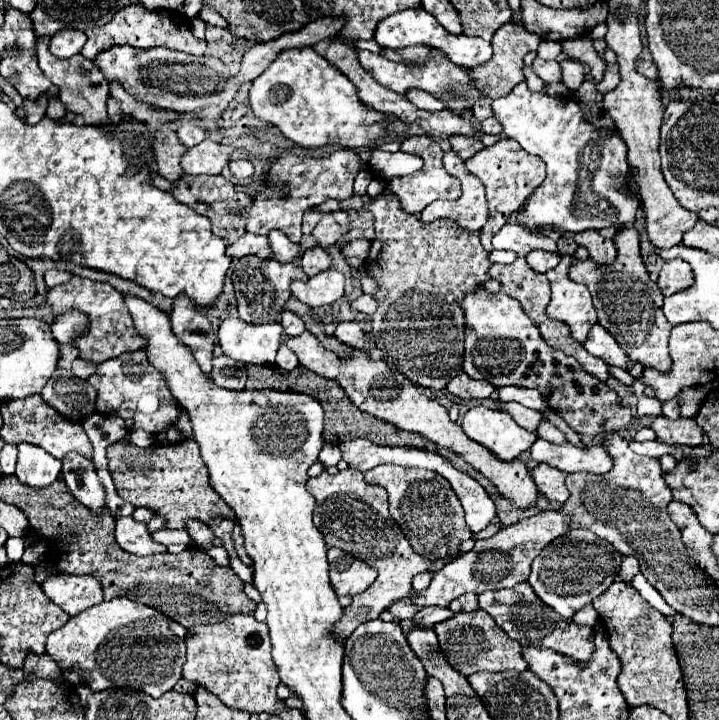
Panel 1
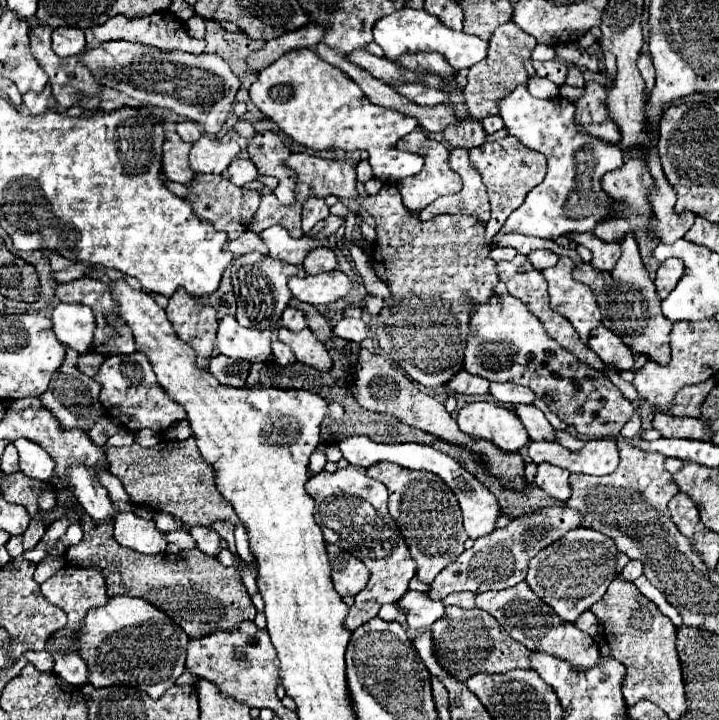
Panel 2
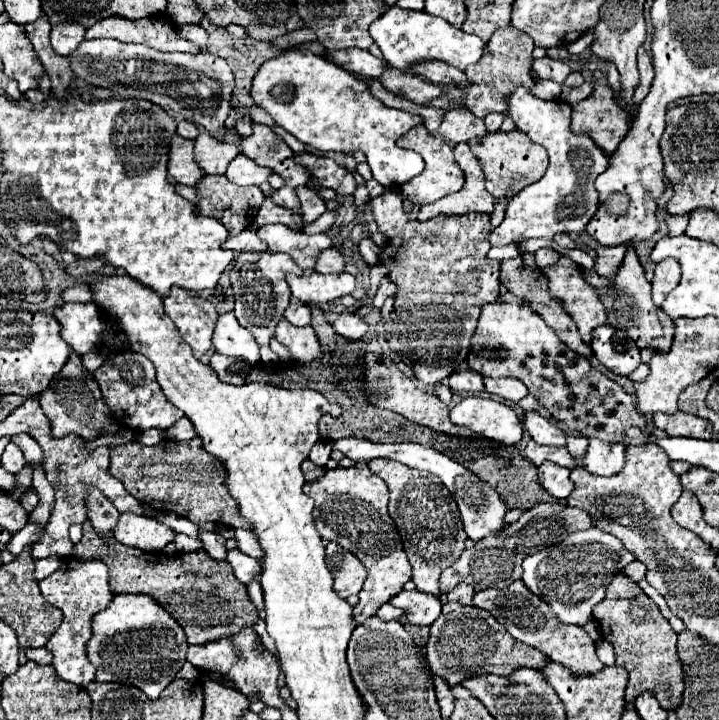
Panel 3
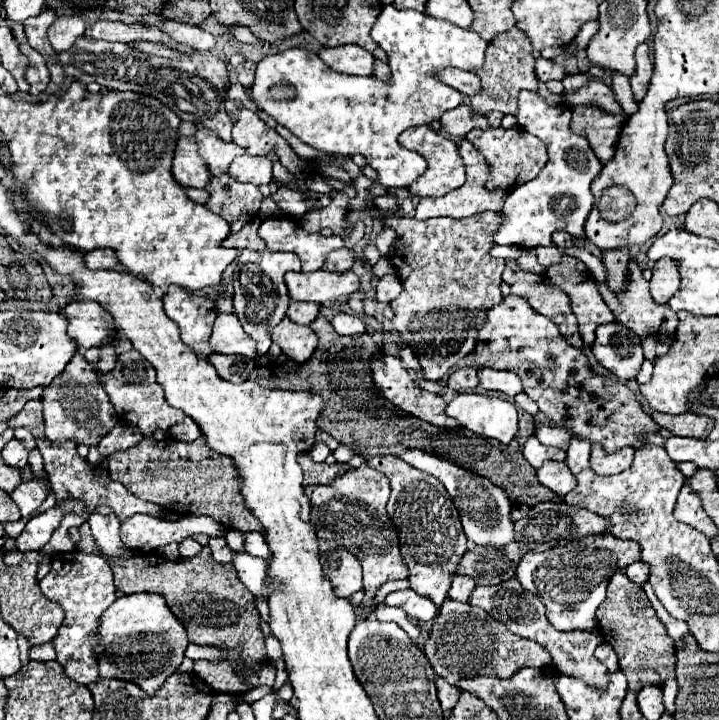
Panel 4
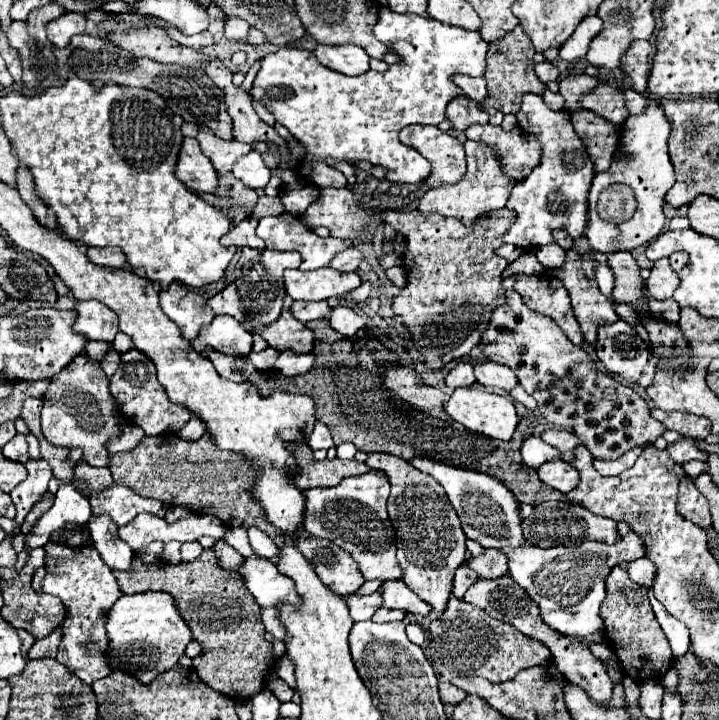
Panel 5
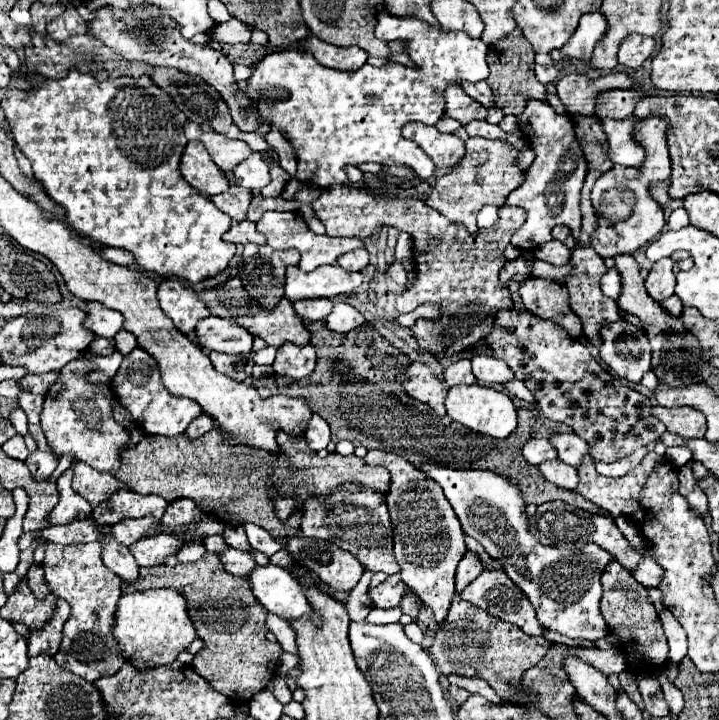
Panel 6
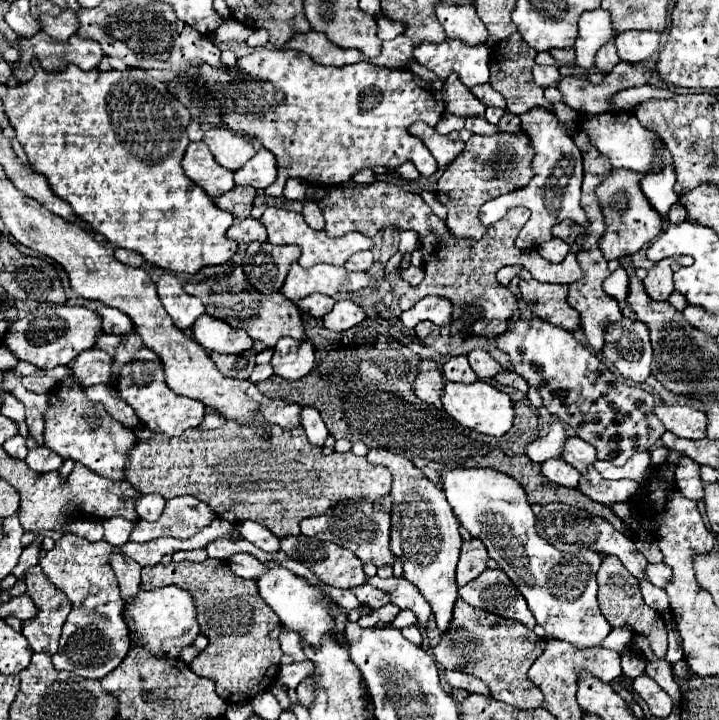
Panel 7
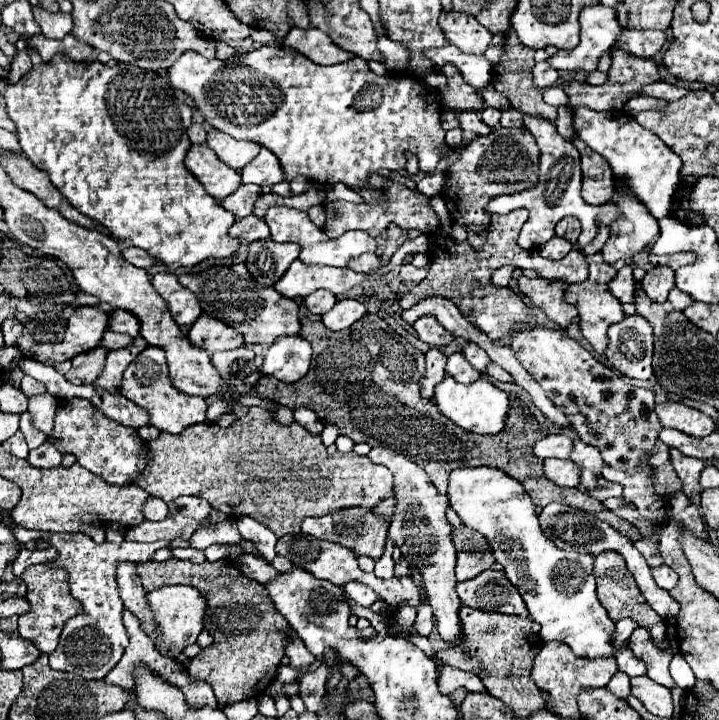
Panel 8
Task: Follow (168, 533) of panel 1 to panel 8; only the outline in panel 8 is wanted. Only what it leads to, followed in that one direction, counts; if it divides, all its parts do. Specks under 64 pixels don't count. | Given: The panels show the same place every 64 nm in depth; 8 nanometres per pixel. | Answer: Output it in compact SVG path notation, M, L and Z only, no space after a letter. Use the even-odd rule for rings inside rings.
M180 548L180 550L172 550L174 558L180 558L180 560L190 560L190 562L196 562L196 564L202 564L206 558L204 558L204 552L202 550L196 550L196 548Z

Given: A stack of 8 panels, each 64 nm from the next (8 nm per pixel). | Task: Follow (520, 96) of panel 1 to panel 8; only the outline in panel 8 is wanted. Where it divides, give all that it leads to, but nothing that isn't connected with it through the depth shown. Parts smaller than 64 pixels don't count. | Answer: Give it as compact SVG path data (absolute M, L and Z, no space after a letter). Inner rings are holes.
M526 114L524 128L528 128L534 134L534 138L540 146L540 172L538 172L540 182L532 190L494 198L489 202L487 210L491 215L509 214L520 208L526 208L530 212L530 216L524 222L520 236L518 236L518 246L522 246L524 250L532 250L532 246L542 246L544 242L548 242L554 236L554 226L564 216L576 216L580 220L582 229L577 243L580 248L584 248L588 242L594 240L594 236L602 224L610 226L616 218L622 216L620 206L614 202L606 202L606 204L596 206L596 204L588 204L582 200L582 196L580 196L580 154L572 142L564 140L556 132L554 124L550 124L544 118L536 118L536 116Z

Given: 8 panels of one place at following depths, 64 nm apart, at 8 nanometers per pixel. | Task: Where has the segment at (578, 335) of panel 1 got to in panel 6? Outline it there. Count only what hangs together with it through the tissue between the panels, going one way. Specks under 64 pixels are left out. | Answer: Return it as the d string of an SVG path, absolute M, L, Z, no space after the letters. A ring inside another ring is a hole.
M592 246L576 248L576 250L572 252L572 258L570 258L570 260L574 262L574 272L572 272L572 276L564 282L566 288L568 288L568 292L570 292L570 308L580 316L584 336L586 336L588 340L592 340L592 338L598 338L598 336L600 336L602 326L620 320L620 308L618 308L618 304L616 304L612 298L604 296L602 290L600 290L600 278L606 274L608 268L606 268L606 264L604 264L604 258L602 258L596 250L592 250Z

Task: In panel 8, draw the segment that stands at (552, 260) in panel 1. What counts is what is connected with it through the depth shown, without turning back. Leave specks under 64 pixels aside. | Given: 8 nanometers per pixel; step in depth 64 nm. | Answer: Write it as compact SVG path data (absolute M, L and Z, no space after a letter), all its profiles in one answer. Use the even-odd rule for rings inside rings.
M554 236L554 238L550 238L544 246L540 246L538 254L540 254L542 258L548 258L548 260L562 260L572 248L574 248L574 246L572 246L568 240L564 240L564 238L560 238L560 236Z

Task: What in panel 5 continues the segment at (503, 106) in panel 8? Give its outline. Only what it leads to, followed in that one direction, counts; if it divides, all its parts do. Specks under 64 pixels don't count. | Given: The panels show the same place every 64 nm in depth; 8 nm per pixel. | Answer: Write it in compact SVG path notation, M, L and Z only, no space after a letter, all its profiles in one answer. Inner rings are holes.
M456 76L454 82L464 90L464 94L474 102L484 102L488 98L488 88L484 78L468 78L468 76Z

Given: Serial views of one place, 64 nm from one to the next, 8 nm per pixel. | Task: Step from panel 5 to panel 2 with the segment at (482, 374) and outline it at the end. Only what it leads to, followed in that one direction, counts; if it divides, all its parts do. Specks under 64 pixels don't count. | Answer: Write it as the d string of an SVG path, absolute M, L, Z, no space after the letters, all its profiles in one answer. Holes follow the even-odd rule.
M490 382L490 394L506 404L530 404L536 398L532 390L516 382Z

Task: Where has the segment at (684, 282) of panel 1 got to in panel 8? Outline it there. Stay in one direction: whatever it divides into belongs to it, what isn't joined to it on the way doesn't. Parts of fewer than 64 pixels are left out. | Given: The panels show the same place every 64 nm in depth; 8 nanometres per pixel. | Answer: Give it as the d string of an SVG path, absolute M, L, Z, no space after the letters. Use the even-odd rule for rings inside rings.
M660 266L654 268L652 272L648 272L642 280L640 280L642 290L646 292L648 298L652 298L654 302L666 302L668 292L676 286L676 278L674 278L674 270Z

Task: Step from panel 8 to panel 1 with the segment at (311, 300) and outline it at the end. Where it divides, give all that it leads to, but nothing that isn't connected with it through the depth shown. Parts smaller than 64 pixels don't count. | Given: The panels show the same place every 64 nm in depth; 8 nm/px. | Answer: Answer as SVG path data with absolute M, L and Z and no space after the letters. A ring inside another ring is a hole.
M284 310L284 312L282 312L282 320L280 320L280 324L284 326L284 332L286 332L288 336L300 336L300 334L306 330L302 318L300 318L298 314L290 312L290 310Z

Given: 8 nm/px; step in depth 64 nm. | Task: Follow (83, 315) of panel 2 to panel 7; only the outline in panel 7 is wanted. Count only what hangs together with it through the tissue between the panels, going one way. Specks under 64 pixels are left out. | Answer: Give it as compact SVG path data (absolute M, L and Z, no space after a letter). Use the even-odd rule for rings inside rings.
M106 306L98 308L96 312L102 316L102 330L106 334L132 334L134 332L134 324L124 312L116 308L106 308Z

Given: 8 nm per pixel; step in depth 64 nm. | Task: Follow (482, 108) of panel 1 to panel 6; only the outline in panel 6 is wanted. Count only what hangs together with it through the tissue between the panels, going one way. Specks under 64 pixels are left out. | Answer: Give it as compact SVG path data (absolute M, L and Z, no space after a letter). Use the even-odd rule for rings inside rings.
M516 28L512 34L508 34L490 48L488 66L490 66L490 76L486 82L490 84L496 104L498 108L504 110L504 114L518 116L528 100L546 102L546 88L534 78L534 50L530 42L524 38L524 34L520 34L520 28Z

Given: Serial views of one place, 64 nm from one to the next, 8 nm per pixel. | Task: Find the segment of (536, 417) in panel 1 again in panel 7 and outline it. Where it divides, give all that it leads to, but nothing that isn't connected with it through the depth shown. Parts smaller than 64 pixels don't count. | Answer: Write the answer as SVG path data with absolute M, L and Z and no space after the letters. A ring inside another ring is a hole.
M574 436L574 438L566 440L562 460L572 464L574 468L578 468L578 472L582 476L588 476L588 468L598 462L598 456L596 456L596 450L588 442L584 442L582 438Z

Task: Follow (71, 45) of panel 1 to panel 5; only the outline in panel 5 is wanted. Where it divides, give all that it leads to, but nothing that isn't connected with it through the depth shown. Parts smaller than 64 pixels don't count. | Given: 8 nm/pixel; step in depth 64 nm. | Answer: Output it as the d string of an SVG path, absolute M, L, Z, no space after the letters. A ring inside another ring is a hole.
M66 12L60 18L52 20L46 32L48 32L48 40L56 48L64 48L72 36L84 34L84 30L86 30L86 18L76 12Z

